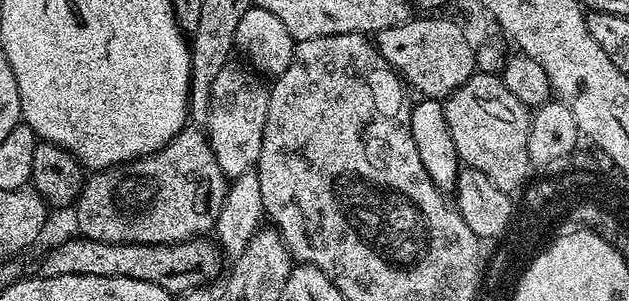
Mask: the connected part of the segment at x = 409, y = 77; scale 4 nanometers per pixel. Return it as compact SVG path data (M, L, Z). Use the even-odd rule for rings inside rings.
M411 17L405 23L376 32L375 42L393 70L412 90L414 87L418 91L418 96L426 99L448 99L452 91L473 76L477 67L474 44L469 44L464 29L453 19Z

